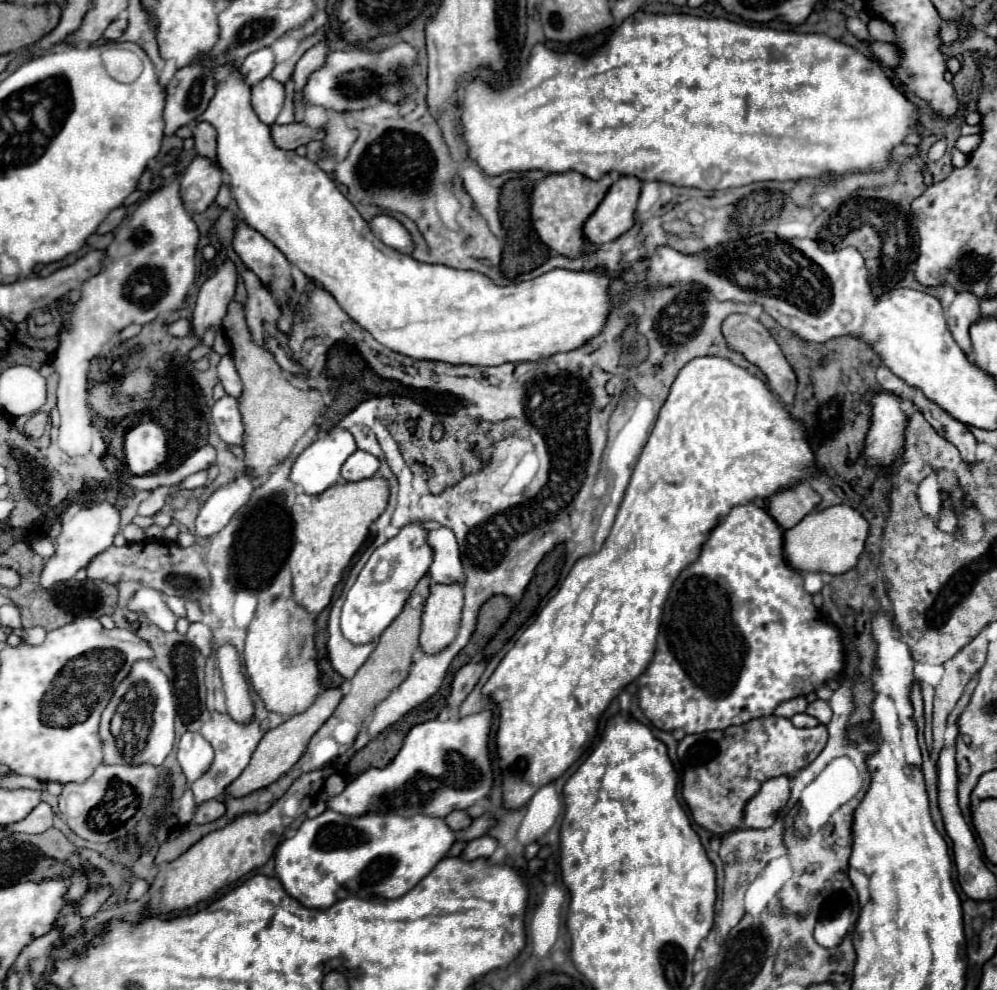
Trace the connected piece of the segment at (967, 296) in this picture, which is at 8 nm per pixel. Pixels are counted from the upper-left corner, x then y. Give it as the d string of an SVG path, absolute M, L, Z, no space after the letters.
M956 293L948 313L946 313L946 321L948 327L956 339L956 343L968 353L970 351L970 335L968 335L968 327L980 317L980 309L978 309L978 297L974 293Z

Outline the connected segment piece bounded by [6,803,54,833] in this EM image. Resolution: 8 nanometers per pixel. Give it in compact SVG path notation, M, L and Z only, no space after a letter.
M40 803L40 805L36 805L32 809L32 813L26 819L22 819L22 821L6 827L6 831L10 831L10 833L14 833L14 831L22 831L22 833L44 833L46 829L52 827L52 817L54 817L54 813L52 813L50 805L48 803Z

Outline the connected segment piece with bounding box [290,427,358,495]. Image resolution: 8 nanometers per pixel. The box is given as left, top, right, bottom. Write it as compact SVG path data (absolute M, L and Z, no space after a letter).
M336 427L332 429L326 437L314 441L310 447L306 447L294 461L292 469L290 469L290 481L300 485L302 491L306 495L320 495L322 491L326 491L328 487L336 485L340 481L340 469L344 465L344 461L356 451L356 443L354 443L354 437L342 429L342 427Z

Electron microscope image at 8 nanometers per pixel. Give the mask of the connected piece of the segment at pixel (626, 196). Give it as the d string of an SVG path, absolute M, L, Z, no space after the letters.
M622 175L606 193L604 201L584 225L584 235L590 243L600 245L618 239L634 225L634 215L640 199L642 181L632 175Z

